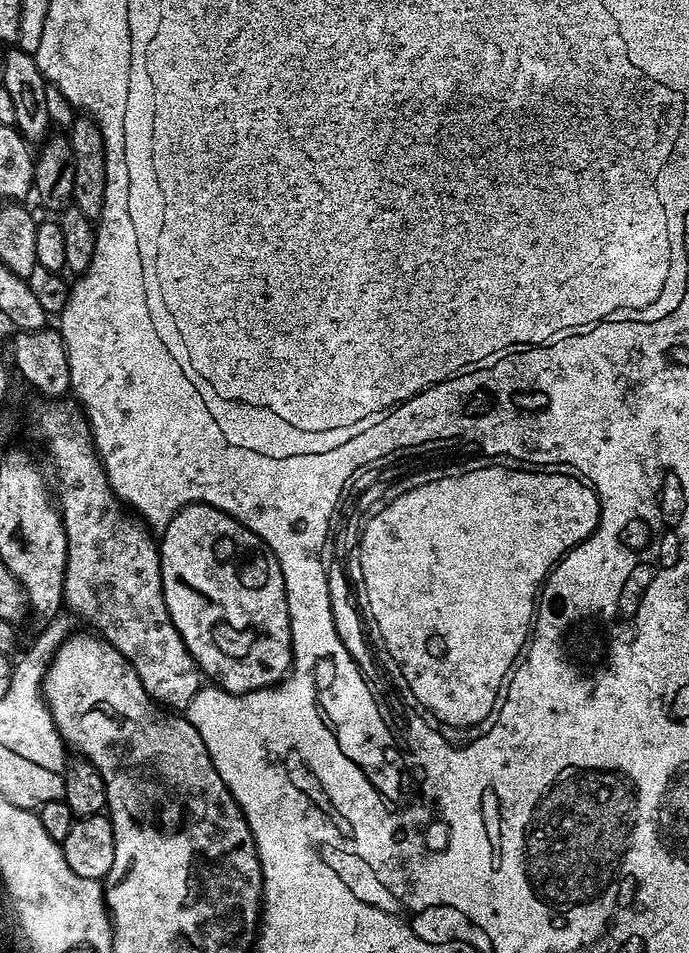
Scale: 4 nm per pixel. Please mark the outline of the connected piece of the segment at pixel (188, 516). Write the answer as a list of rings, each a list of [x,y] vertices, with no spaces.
[[[187,504],[172,516],[170,523],[162,530],[159,537],[160,573],[162,574],[162,590],[166,598],[166,610],[170,610],[170,618],[182,638],[186,642],[186,650],[192,655],[201,673],[213,681],[215,687],[225,688],[236,696],[243,696],[259,688],[271,688],[287,677],[292,667],[292,631],[290,630],[290,614],[288,613],[288,595],[282,578],[282,566],[278,566],[278,558],[269,548],[265,548],[249,528],[239,524],[230,514],[218,510],[209,504]]]

